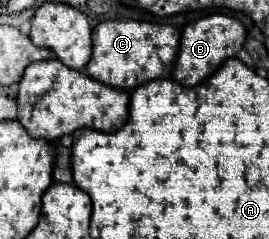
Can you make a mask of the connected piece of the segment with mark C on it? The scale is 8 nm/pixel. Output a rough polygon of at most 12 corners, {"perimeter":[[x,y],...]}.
{"perimeter":[[103,20],[85,72],[131,92],[171,78],[157,54],[177,48],[167,24]]}

